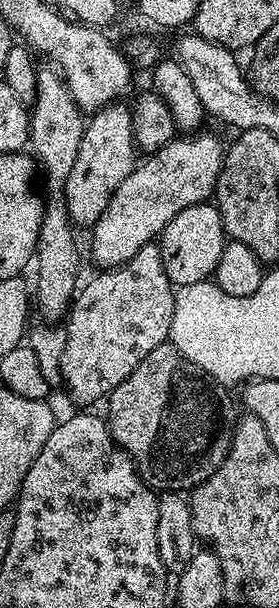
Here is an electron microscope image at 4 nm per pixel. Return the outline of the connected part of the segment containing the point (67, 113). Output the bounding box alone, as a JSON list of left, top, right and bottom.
[29,66,86,322]

